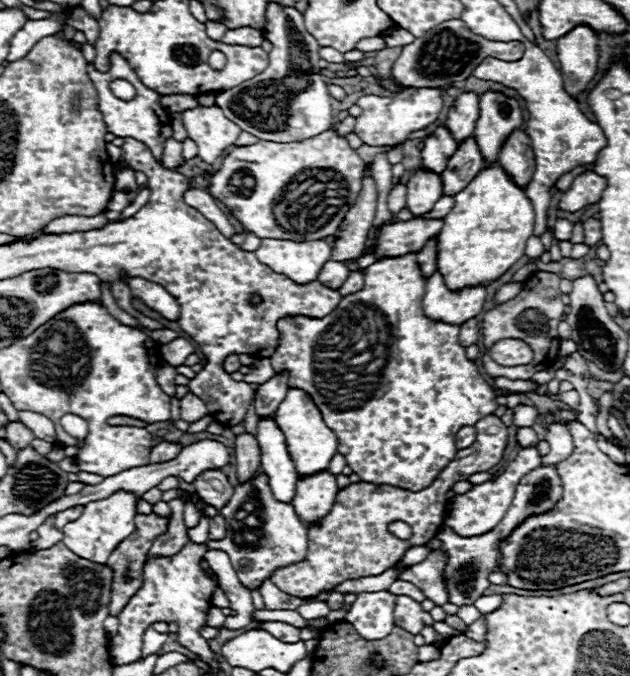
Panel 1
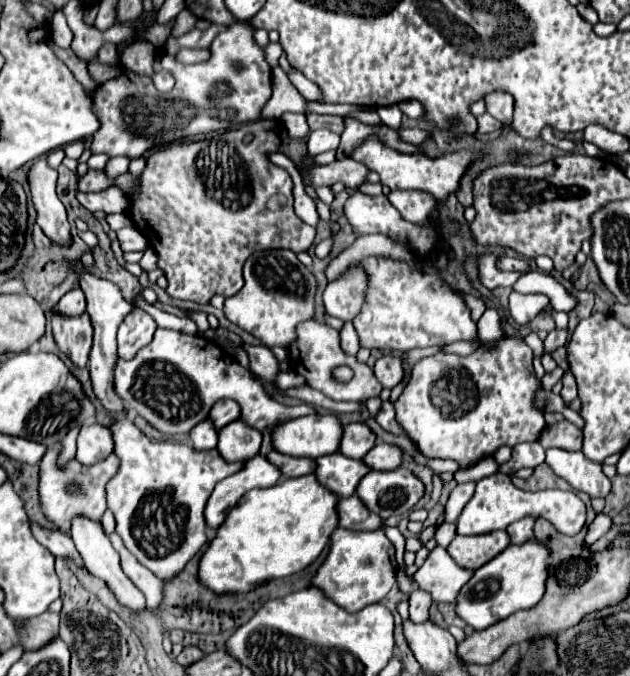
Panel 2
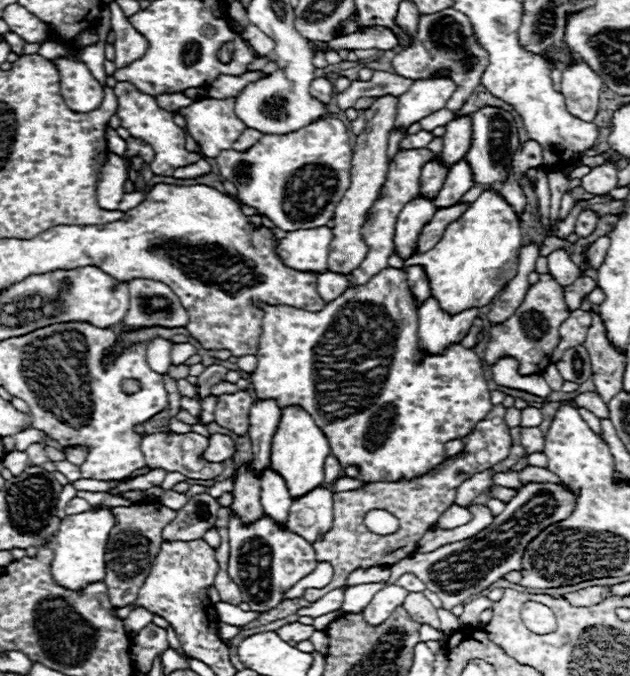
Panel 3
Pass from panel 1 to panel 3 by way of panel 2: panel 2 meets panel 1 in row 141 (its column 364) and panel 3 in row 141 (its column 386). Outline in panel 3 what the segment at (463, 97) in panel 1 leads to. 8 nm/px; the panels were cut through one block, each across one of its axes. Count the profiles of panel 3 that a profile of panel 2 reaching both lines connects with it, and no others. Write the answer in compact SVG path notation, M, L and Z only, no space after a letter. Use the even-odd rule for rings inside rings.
M470 116L454 118L452 122L446 124L446 134L442 136L444 150L440 152L440 162L446 168L452 168L456 162L460 162L466 156L470 148L470 134L472 134L470 130L472 130Z

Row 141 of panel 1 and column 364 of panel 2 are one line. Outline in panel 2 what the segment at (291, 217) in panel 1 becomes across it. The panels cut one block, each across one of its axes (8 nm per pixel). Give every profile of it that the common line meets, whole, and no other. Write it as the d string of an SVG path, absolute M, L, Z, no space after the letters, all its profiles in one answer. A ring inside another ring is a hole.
M364 258L362 264L370 276L370 290L360 316L354 320L354 326L364 348L406 352L412 348L444 346L460 340L476 342L478 348L496 348L498 340L480 340L478 326L470 318L470 310L462 298L438 278L410 270L406 264L390 258Z

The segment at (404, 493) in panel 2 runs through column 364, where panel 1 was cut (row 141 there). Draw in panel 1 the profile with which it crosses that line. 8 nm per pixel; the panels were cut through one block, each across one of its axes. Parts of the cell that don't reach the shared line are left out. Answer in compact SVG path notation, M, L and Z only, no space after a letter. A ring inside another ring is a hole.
M498 92L480 96L480 116L476 120L474 140L484 156L486 168L498 160L504 140L522 126L522 110L514 98Z

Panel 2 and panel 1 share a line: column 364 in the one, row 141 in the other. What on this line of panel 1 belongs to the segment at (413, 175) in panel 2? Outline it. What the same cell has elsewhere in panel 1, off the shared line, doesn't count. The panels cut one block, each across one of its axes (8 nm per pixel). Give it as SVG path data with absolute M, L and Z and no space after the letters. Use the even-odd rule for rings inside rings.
M112 54L112 66L110 66L110 72L102 74L98 72L94 66L88 66L88 74L90 74L90 80L94 82L96 90L98 90L98 106L100 106L100 112L104 114L104 122L106 122L106 128L108 132L116 134L116 136L122 136L122 138L134 138L134 140L140 140L144 144L148 144L148 148L152 148L154 156L158 162L162 162L162 152L164 152L164 140L168 140L172 136L172 118L170 114L162 108L160 104L160 94L156 94L154 90L146 88L138 76L134 74L134 70L128 66L128 62L118 56L118 54ZM112 80L128 80L134 88L136 88L136 98L130 100L130 102L124 102L120 98L116 98L110 90L110 82Z

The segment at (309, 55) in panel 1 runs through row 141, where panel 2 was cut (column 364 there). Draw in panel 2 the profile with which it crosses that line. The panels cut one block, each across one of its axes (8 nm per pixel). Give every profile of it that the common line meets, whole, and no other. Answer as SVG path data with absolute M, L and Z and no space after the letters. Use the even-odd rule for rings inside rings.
M352 264L346 272L328 282L324 290L324 306L330 316L342 320L354 320L358 316L364 300L366 300L366 284L368 276L360 264Z

